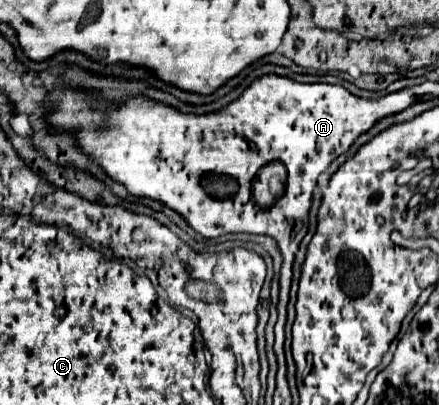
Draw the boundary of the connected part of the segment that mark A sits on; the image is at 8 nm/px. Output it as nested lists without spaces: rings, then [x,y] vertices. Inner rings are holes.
[[[264,75],[256,79],[238,101],[210,115],[186,115],[174,111],[172,107],[142,97],[130,97],[122,105],[98,105],[98,109],[92,109],[92,105],[86,101],[86,95],[88,93],[80,89],[54,89],[52,97],[56,101],[56,107],[48,115],[48,123],[56,131],[76,129],[74,137],[78,147],[96,161],[100,161],[106,173],[114,181],[126,185],[126,189],[132,195],[144,195],[162,201],[170,209],[178,211],[190,223],[190,227],[204,237],[220,237],[226,233],[254,233],[270,235],[276,241],[280,241],[278,247],[282,251],[284,263],[280,275],[276,335],[278,341],[284,341],[286,337],[282,335],[282,331],[288,319],[286,305],[290,301],[292,265],[298,253],[298,243],[308,233],[308,213],[312,205],[312,193],[318,183],[318,175],[336,157],[346,155],[352,143],[358,139],[358,135],[370,131],[382,119],[382,103],[378,103],[378,99],[366,99],[366,103],[350,103],[354,95],[340,85],[298,83],[294,79],[278,75]],[[270,161],[282,161],[286,165],[288,181],[284,195],[272,207],[264,209],[256,205],[256,201],[252,199],[252,181],[256,173]],[[206,175],[210,175],[210,181],[214,181],[214,191],[210,189],[210,193],[204,189]]]

